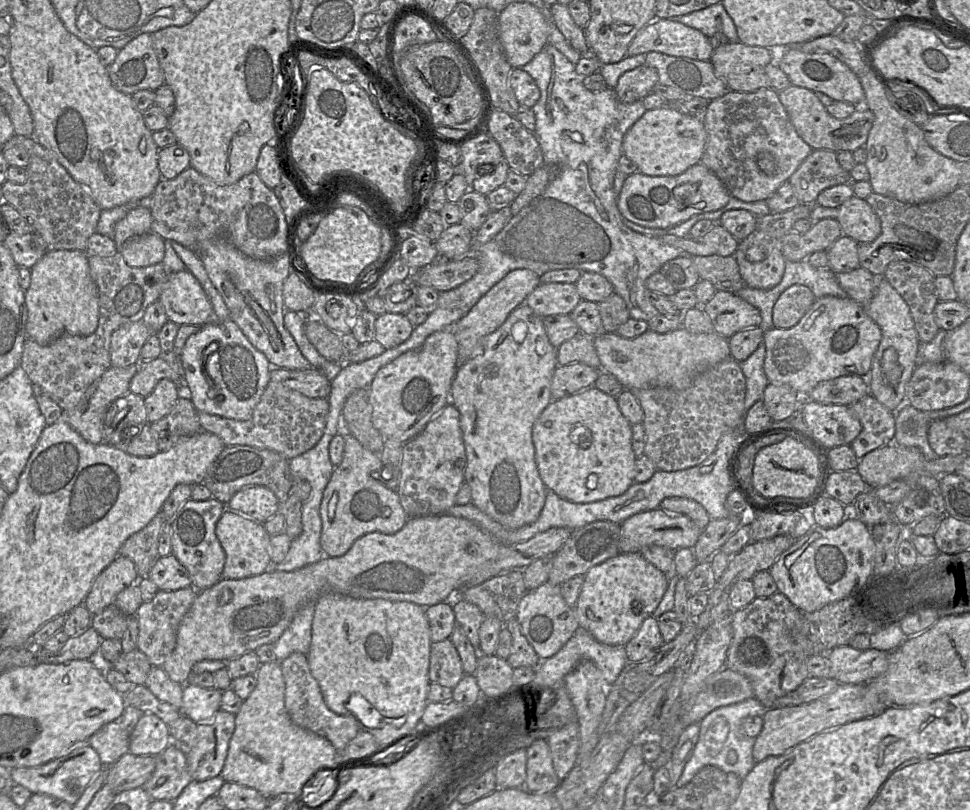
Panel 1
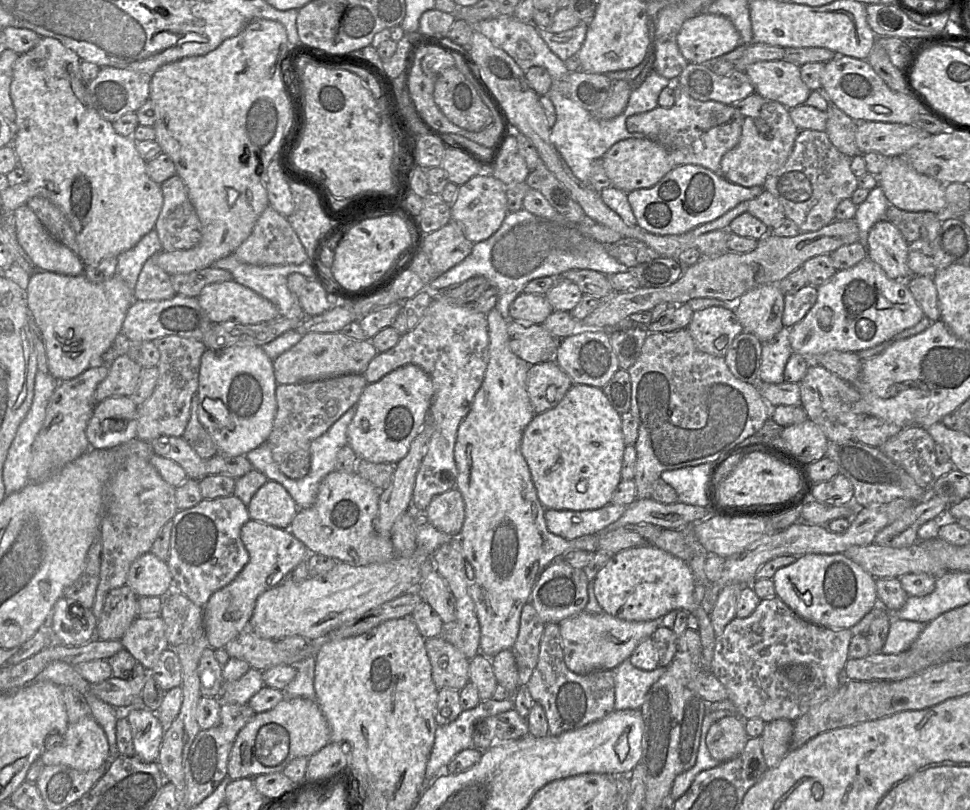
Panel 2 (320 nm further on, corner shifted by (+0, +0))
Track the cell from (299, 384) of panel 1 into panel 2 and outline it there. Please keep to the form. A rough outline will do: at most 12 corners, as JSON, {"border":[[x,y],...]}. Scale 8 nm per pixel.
{"border":[[433,294],[377,353],[371,384],[412,364],[434,394],[412,509],[456,487],[457,430],[489,361],[487,314]]}

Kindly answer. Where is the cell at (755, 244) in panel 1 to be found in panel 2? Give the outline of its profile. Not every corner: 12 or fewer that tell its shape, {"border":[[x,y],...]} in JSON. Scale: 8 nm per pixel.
{"border":[[777,284],[744,293],[735,303],[743,332],[762,343],[784,327]]}

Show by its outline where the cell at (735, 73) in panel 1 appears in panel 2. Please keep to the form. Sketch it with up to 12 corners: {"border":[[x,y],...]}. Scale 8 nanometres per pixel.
{"border":[[759,61],[745,69],[755,92],[788,109],[811,90],[800,66]]}

